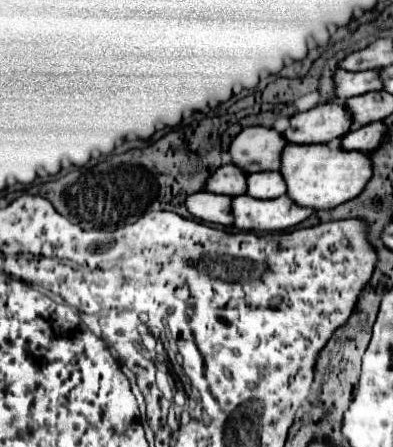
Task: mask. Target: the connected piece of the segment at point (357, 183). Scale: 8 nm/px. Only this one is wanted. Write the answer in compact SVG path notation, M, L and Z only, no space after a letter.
M339 141L327 145L295 145L289 143L281 155L281 173L287 183L287 195L301 205L319 209L333 209L339 203L345 203L365 189L373 177L373 161L367 153L361 151L343 151Z

